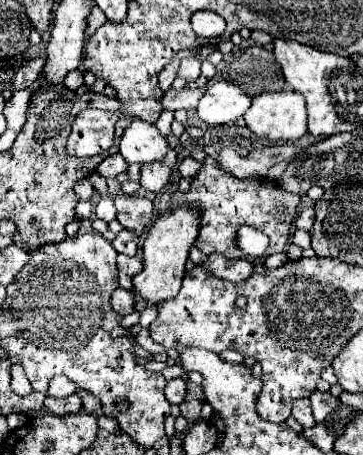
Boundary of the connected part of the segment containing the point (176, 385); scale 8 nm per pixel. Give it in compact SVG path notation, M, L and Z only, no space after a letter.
M171 379L165 387L165 399L171 405L181 405L181 401L185 399L185 393L187 393L187 385L183 379Z

